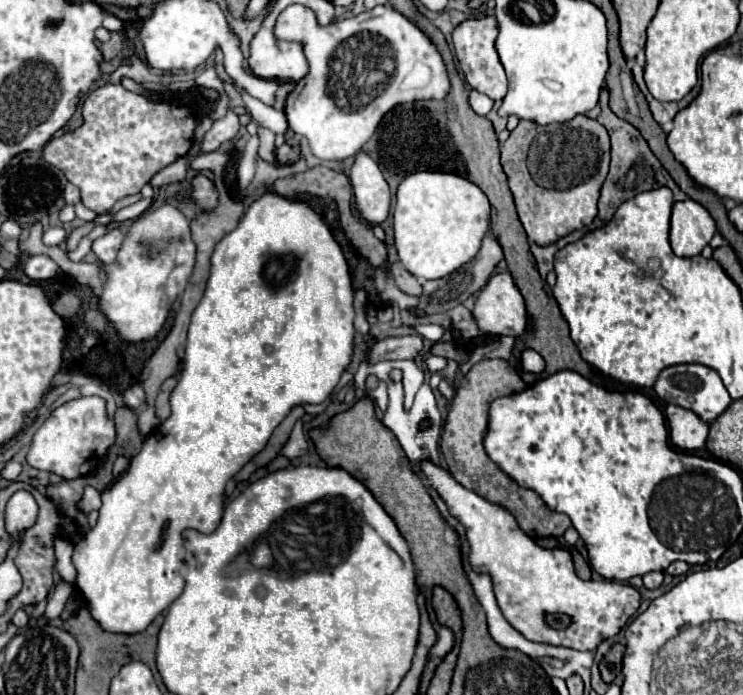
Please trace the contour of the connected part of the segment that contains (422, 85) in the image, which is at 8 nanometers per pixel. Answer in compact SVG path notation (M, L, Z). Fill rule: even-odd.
M290 5L278 17L274 33L280 39L302 41L310 63L308 75L296 83L284 107L290 131L302 139L301 155L309 168L338 161L342 171L346 158L355 155L348 174L354 189L354 209L370 225L384 223L390 213L390 187L378 164L362 147L374 135L384 113L394 105L420 99L440 101L448 95L450 81L442 55L414 23L382 5L326 27L316 23L310 9Z

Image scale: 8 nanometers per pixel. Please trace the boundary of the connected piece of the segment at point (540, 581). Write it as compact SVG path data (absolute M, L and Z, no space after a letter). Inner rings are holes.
M426 459L420 461L420 469L416 473L422 473L424 483L444 499L450 515L464 525L470 545L468 561L472 569L492 577L494 595L506 621L526 639L588 651L596 649L604 639L618 635L618 631L638 611L640 593L634 587L614 581L582 581L574 573L574 563L566 549L542 549L536 545L526 533L522 533L516 519L504 507L492 505L474 491L462 487L448 469ZM476 539L498 539L498 551L484 551L484 555L480 553L480 559L476 561ZM546 613L570 615L572 625L566 631L554 631L544 623Z

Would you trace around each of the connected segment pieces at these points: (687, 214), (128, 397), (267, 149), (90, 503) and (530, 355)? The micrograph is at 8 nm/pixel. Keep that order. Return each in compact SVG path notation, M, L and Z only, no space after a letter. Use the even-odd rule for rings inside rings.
M678 201L672 209L670 245L678 257L700 255L716 233L710 213L696 201Z
M140 385L128 387L128 389L122 393L122 397L124 397L124 405L126 405L128 409L132 409L132 411L138 411L138 407L144 405L144 391L142 391Z
M258 125L258 137L260 137L260 149L258 149L260 159L264 159L268 163L276 163L276 157L274 157L274 133L270 129Z
M86 487L84 489L84 495L82 495L82 499L78 501L78 509L82 511L82 513L90 513L92 509L98 509L100 507L100 493L94 489L94 487Z
M524 349L520 355L520 365L528 373L542 373L544 371L544 359L534 349Z

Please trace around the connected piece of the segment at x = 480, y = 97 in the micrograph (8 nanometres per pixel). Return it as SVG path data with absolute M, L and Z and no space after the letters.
M472 89L472 91L470 91L470 105L472 105L472 109L474 109L478 115L488 115L490 109L492 109L492 105L494 105L494 101L492 101L488 95Z

